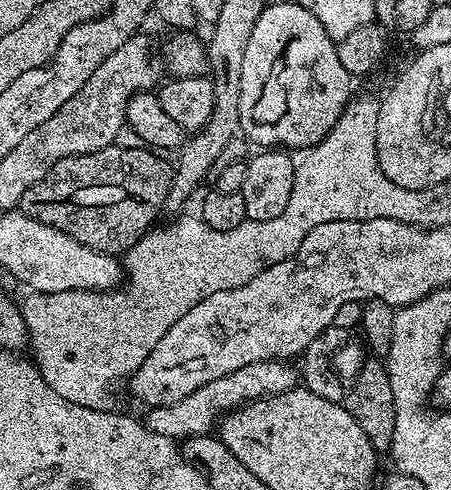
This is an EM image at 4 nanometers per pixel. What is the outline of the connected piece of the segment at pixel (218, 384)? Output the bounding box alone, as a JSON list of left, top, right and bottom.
[144,360,299,440]

